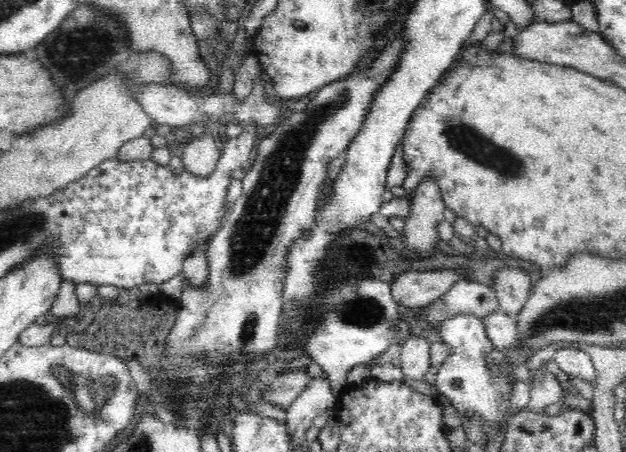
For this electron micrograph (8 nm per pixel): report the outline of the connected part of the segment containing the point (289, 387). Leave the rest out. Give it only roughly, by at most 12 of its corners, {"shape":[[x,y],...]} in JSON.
{"shape":[[301,367],[279,374],[262,400],[286,411],[312,377]]}

